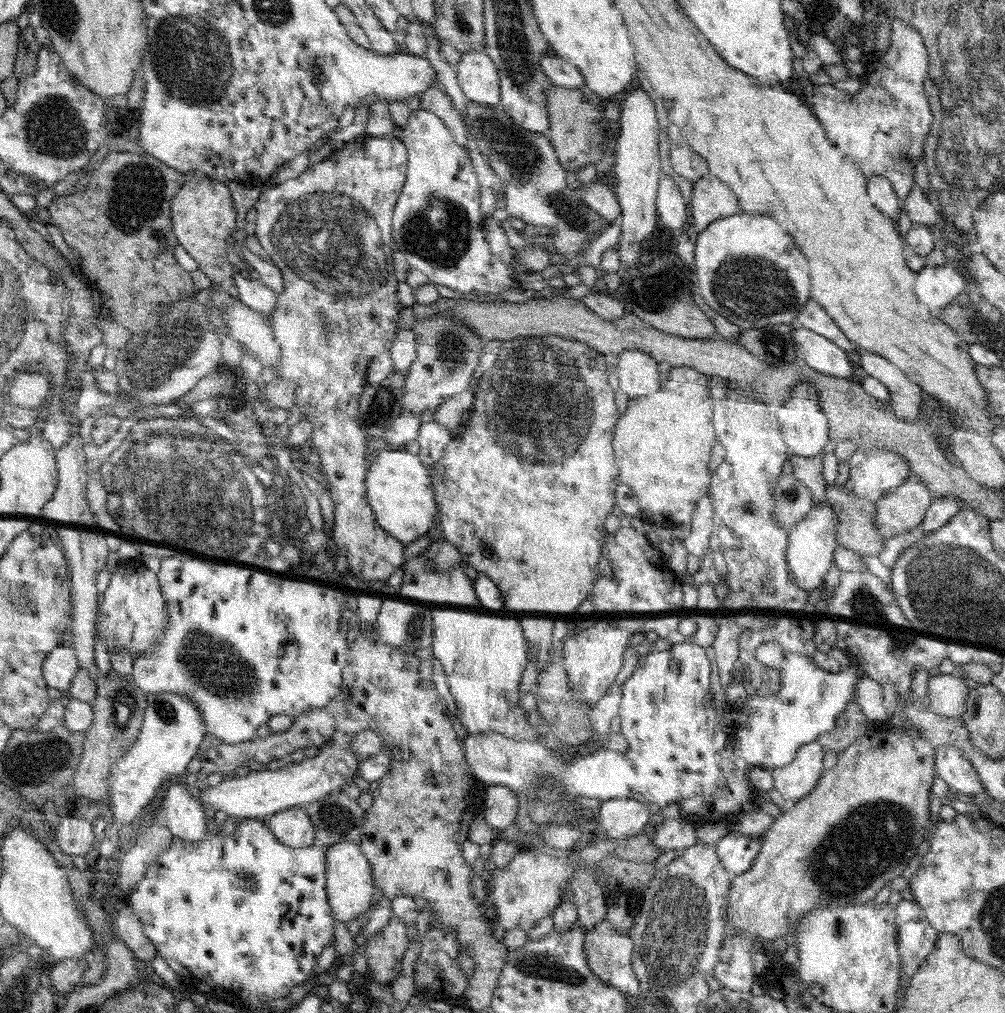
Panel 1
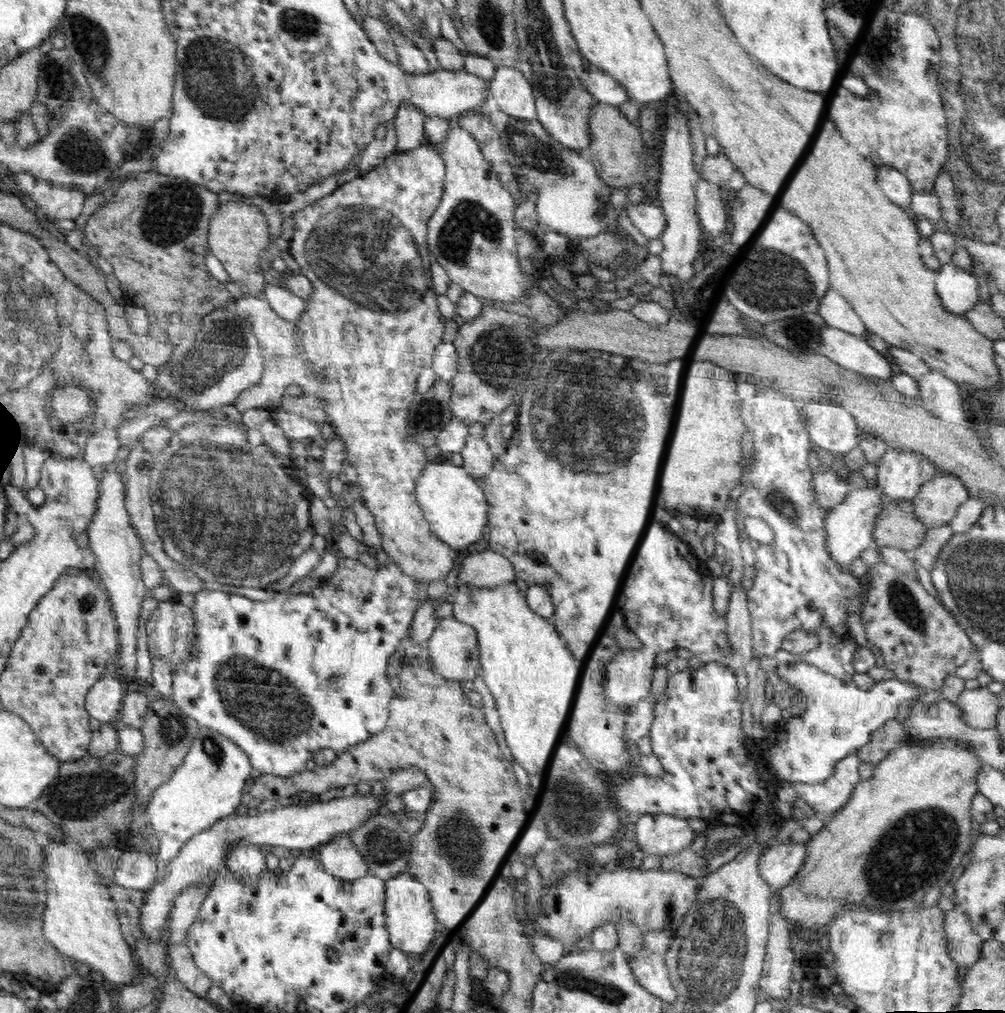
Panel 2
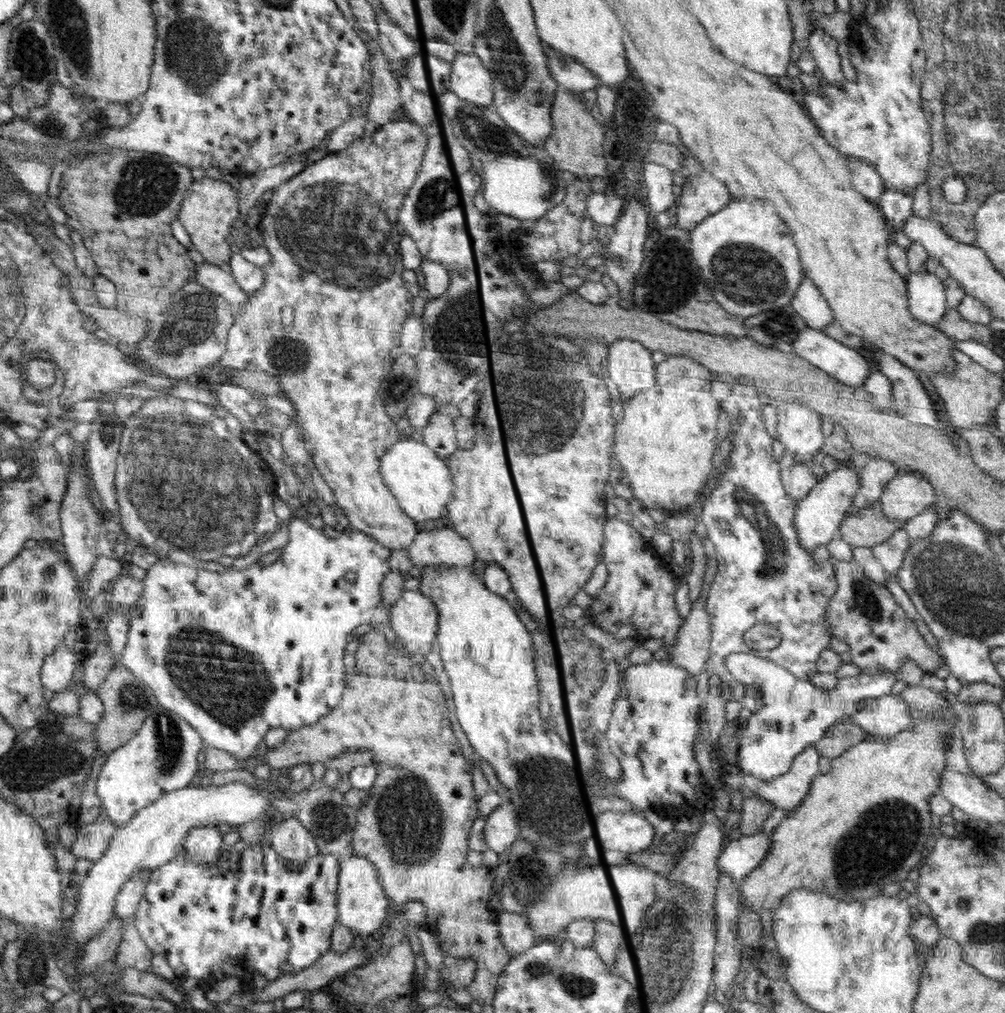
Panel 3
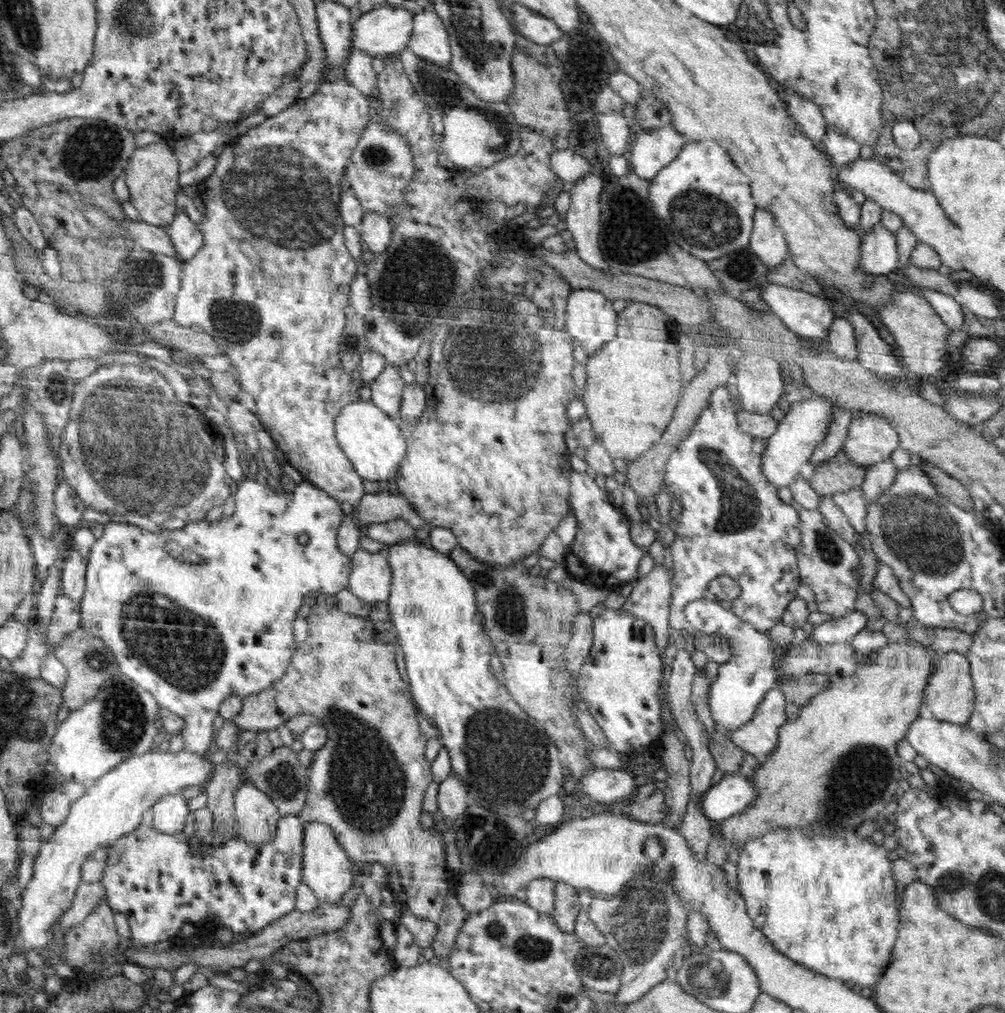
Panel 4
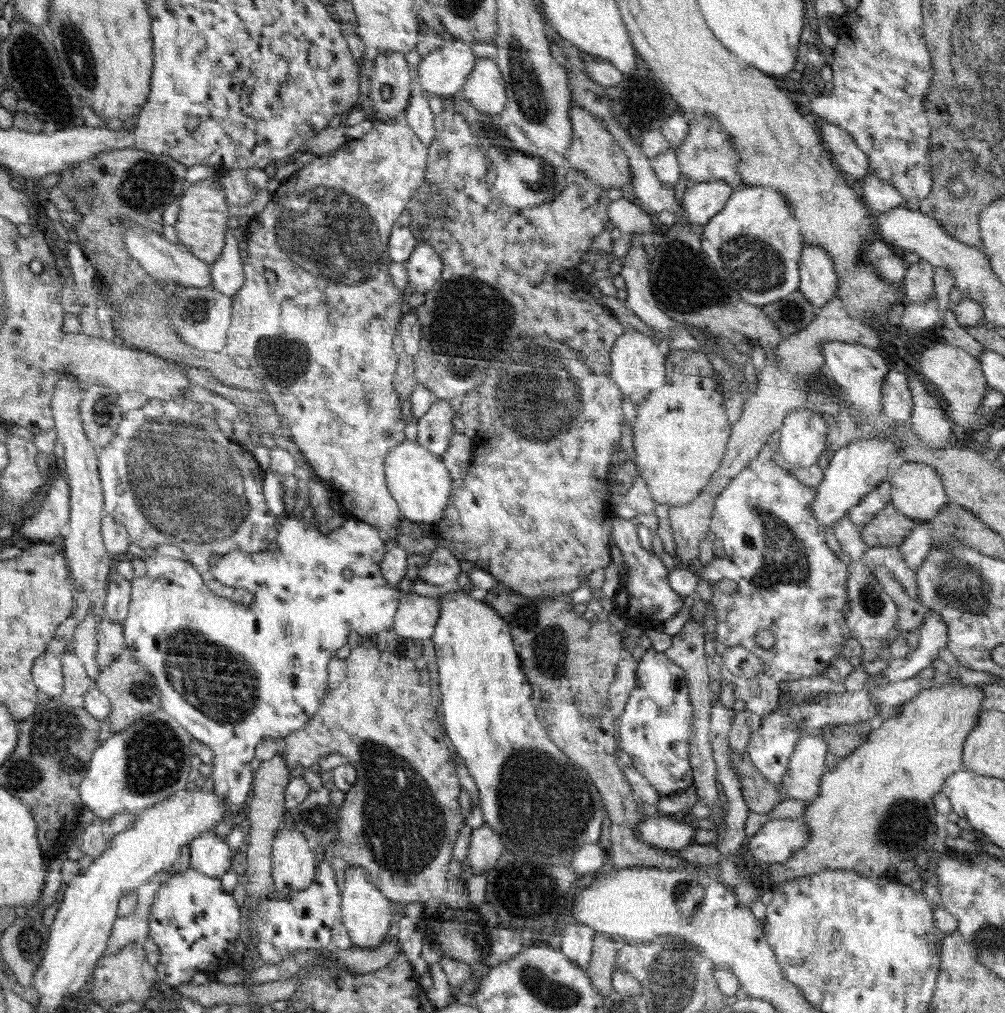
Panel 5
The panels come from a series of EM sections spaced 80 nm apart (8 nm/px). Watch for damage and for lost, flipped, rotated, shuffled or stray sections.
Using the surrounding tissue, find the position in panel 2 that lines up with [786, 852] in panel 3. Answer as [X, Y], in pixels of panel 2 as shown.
[831, 856]

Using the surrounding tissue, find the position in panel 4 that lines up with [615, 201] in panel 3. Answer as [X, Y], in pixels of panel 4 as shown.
[572, 153]

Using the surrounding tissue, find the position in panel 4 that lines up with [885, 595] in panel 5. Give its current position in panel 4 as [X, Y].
[843, 543]

